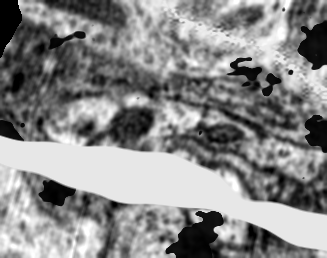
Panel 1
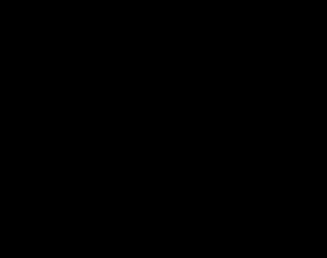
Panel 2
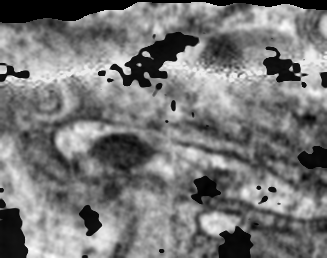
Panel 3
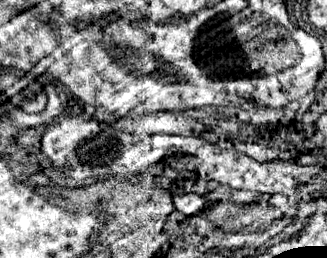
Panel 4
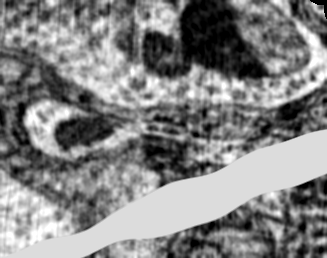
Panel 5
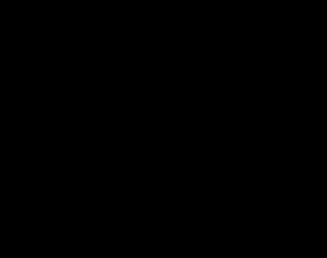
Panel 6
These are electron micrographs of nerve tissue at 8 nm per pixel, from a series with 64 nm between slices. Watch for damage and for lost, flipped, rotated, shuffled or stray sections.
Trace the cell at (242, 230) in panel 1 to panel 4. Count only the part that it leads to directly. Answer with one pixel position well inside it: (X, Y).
(190, 204)

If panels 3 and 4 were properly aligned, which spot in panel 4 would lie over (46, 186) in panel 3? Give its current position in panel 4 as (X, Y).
(34, 180)

